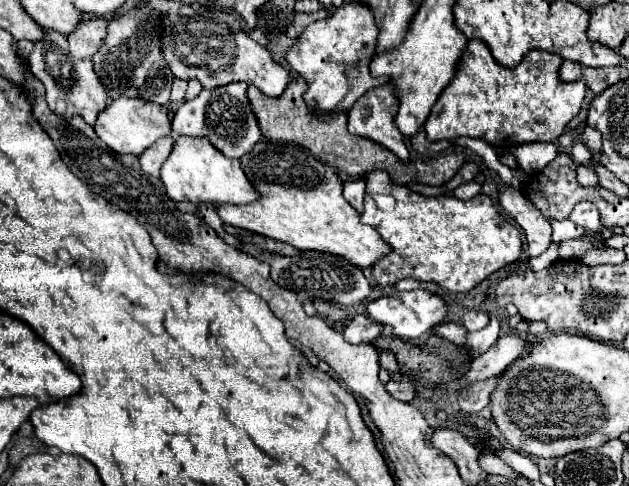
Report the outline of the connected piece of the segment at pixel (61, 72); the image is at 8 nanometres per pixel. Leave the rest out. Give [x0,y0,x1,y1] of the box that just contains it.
[28,30,108,126]

